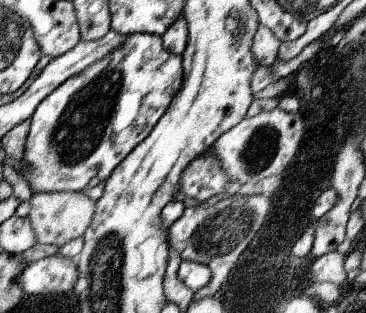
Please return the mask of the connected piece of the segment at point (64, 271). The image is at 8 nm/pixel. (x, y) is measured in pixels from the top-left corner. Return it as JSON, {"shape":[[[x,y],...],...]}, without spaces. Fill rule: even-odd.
{"shape":[[[55,254],[29,263],[17,283],[24,295],[28,293],[67,293],[78,280],[76,259]]]}

